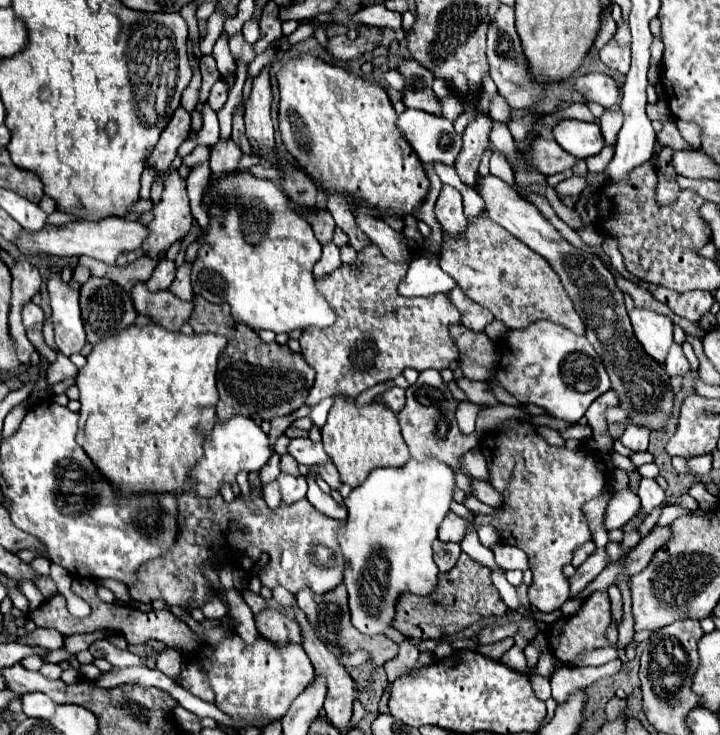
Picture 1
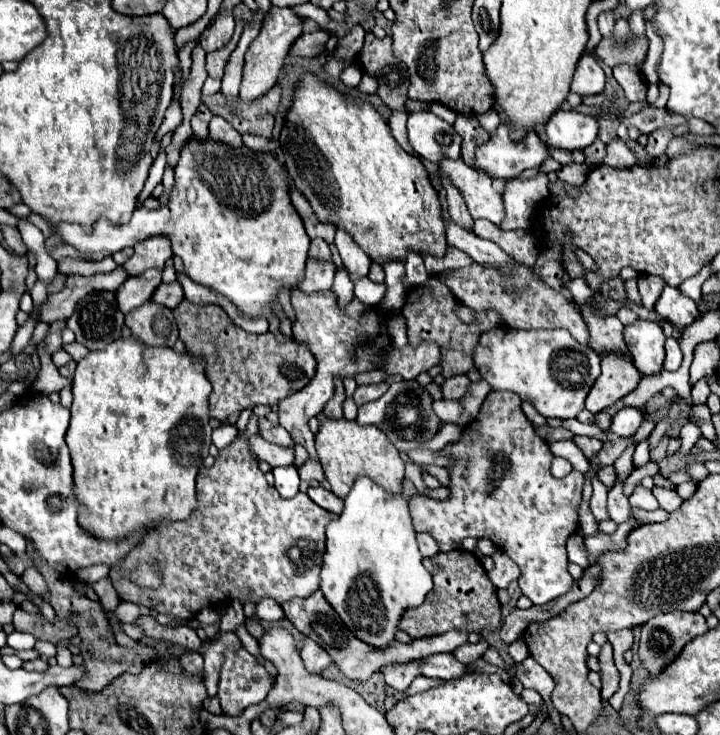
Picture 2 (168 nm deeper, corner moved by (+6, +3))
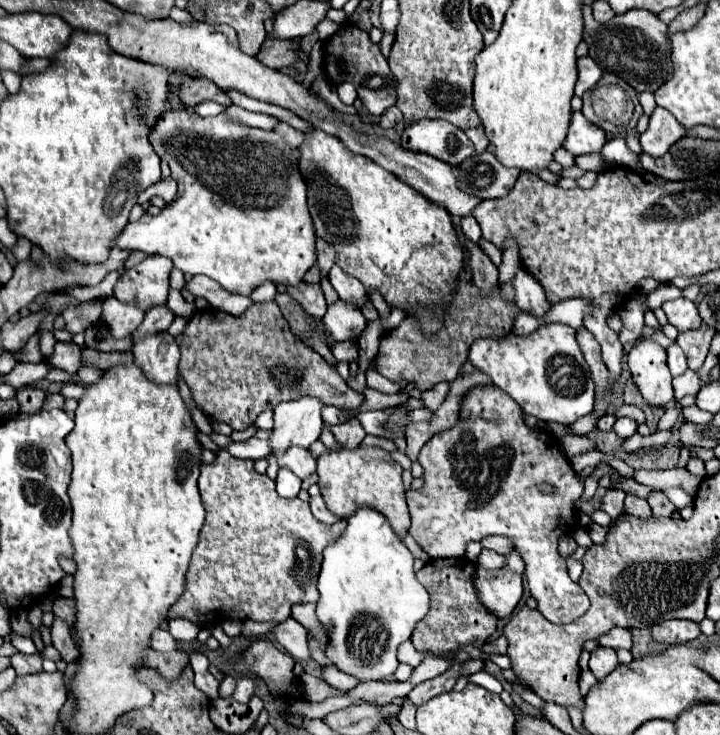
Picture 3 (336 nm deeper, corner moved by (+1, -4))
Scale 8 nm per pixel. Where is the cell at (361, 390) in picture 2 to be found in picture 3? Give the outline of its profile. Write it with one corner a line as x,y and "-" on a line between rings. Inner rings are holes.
274,301
268,303
252,303
242,315
234,317
226,311
204,309
196,311
184,333
176,337
180,347
180,375
184,383
192,391
194,403
214,421
224,421
232,429
248,429
254,419
268,409
274,409
282,401
292,401
294,391
298,397
316,397
324,405
340,407
340,409
356,409
362,405
364,395
352,391
338,371
326,363
314,349
306,347
296,335
290,333
286,319
282,317
278,305

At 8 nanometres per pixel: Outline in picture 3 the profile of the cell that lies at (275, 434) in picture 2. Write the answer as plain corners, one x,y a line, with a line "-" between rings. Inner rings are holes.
250,437
250,439
246,439
246,441
230,443
230,445
226,447
226,451
228,451
232,457
238,457
238,459
260,459
260,457
266,457
266,455
270,453
270,447
268,447
268,441

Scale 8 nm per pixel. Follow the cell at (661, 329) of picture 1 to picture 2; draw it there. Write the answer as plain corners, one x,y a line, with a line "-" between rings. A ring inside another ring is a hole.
637,318
623,328
623,338
633,354
633,364
643,376
651,376
663,370
665,358
665,334
657,322

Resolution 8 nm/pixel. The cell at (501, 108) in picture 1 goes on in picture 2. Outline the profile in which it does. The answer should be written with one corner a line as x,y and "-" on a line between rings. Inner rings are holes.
503,122
499,124
497,132
491,136
491,140
487,144
483,144
479,150
477,150
477,162
475,162
475,168
489,174
491,178
503,178
503,180
511,180
511,178
517,178
523,170
527,168
539,168
551,154
549,154
549,146
537,136
535,130
529,130
529,134
521,140
513,140
509,138
513,132
513,128

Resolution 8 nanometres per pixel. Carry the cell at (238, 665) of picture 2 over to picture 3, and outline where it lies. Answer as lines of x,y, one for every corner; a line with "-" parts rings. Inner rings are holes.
236,677
236,689
234,689
234,699
238,703
248,703
248,699
254,693
254,679
252,677

